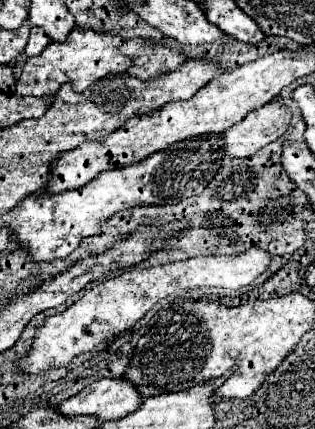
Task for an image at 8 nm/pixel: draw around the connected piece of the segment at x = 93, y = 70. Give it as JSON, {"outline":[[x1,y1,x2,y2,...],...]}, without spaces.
{"outline":[[73,29,63,43,49,43,41,55,31,57,21,77,17,79,17,93,19,95,33,95,33,97,49,97,55,95,63,85,71,85,75,93,85,91,95,81,107,77,125,73,133,63,129,57,123,57,119,51,121,37,119,35,99,35,93,29]]}

